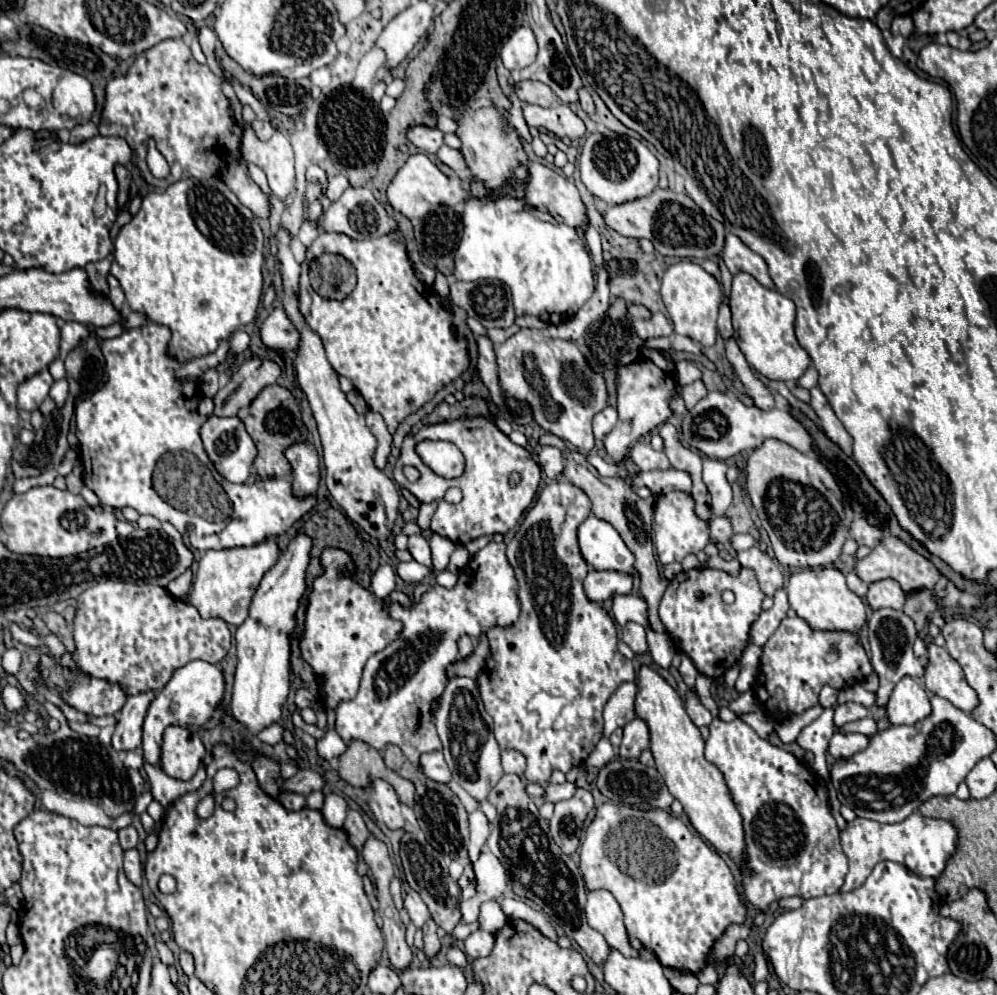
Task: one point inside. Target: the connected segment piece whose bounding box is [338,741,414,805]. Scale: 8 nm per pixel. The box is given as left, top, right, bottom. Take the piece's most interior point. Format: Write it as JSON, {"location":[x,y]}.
{"location":[360,764]}

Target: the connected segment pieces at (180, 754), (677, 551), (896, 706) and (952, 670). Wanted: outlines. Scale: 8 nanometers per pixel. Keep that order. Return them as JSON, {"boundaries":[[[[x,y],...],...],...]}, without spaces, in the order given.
{"boundaries":[[[[168,727],[162,743],[162,771],[174,779],[188,781],[194,777],[206,749],[202,739],[186,727]]],[[[670,491],[668,495],[660,495],[656,499],[652,537],[654,537],[654,547],[656,547],[656,553],[658,553],[662,565],[668,565],[674,561],[682,563],[684,557],[702,551],[708,543],[716,545],[716,541],[710,537],[710,521],[696,515],[692,495],[684,493],[684,491]]],[[[904,677],[892,691],[886,703],[886,717],[890,725],[912,725],[930,715],[930,701],[912,677]]],[[[928,645],[928,689],[938,697],[950,701],[964,713],[972,713],[978,707],[978,695],[968,685],[962,667],[950,657],[950,653],[938,645]]]]}

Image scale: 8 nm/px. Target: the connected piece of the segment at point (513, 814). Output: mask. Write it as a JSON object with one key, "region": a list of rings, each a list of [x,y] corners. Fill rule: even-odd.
{"region":[[[504,775],[496,787],[488,793],[486,799],[490,805],[496,807],[498,815],[492,821],[492,831],[488,837],[488,849],[500,859],[508,885],[512,891],[536,903],[536,907],[542,907],[542,911],[548,915],[552,923],[556,923],[564,935],[578,943],[578,947],[596,963],[604,965],[604,959],[608,959],[608,943],[606,939],[594,931],[584,915],[584,903],[588,889],[584,885],[584,879],[580,875],[580,869],[576,863],[566,857],[560,847],[554,843],[548,831],[548,821],[540,817],[538,807],[530,799],[526,791],[526,783],[518,775]]]}

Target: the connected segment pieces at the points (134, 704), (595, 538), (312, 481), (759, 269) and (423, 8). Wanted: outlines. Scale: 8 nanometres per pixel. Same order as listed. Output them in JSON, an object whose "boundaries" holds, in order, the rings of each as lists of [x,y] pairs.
{"boundaries":[[[[142,691],[140,695],[128,697],[120,711],[112,745],[116,751],[132,751],[140,747],[140,731],[144,725],[144,715],[148,713],[148,703],[156,697],[156,691]]],[[[588,515],[578,527],[578,547],[584,561],[596,571],[620,571],[634,575],[636,557],[624,545],[618,531],[606,523]]],[[[310,439],[292,443],[284,451],[292,465],[292,493],[296,497],[314,497],[320,487],[320,459]]],[[[726,233],[722,259],[724,259],[724,263],[726,263],[726,267],[728,267],[728,271],[730,271],[732,275],[750,273],[750,275],[756,277],[764,287],[774,287],[764,257],[758,255],[758,253],[754,253],[744,241],[740,241],[738,235]]],[[[412,1],[412,5],[394,17],[382,35],[376,41],[386,55],[386,69],[396,69],[412,51],[414,43],[426,33],[426,27],[432,23],[432,5],[428,1]]]]}

